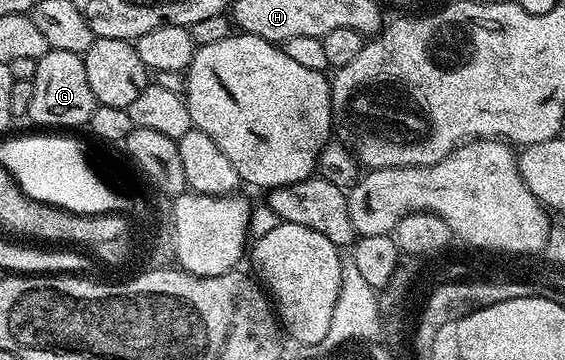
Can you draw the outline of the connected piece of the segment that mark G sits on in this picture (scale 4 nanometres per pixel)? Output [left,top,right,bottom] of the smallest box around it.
[26,49,97,126]

